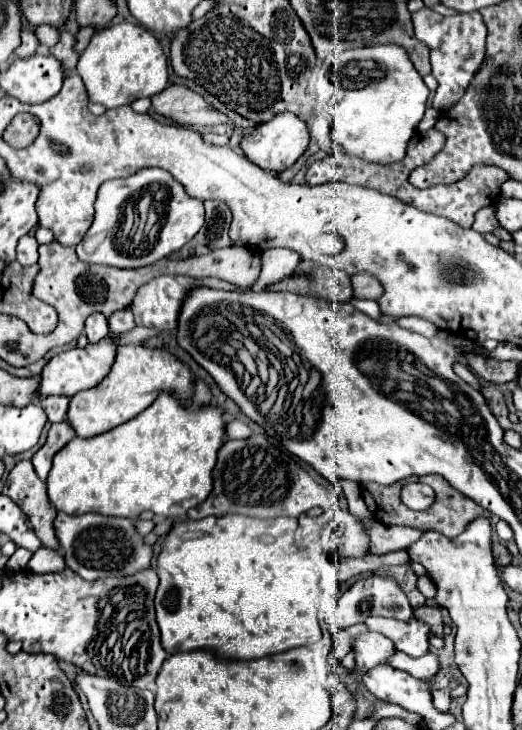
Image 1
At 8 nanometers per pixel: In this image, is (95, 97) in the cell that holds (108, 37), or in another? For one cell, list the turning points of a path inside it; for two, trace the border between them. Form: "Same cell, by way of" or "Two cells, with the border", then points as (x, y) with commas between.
Same cell, by way of (90, 69)

